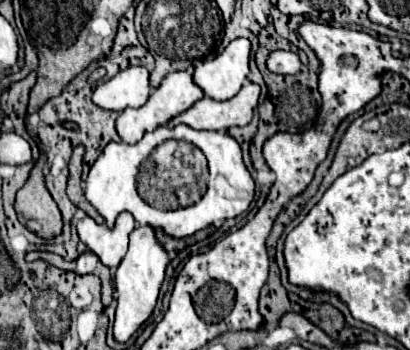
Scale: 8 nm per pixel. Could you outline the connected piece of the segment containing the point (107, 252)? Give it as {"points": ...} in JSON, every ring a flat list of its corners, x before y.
{"points":[[122,212,116,220,116,226,110,230,106,226,96,224,92,218,84,218,78,222,78,236,80,240,88,246,88,250,92,250,102,264,106,264,108,268,116,268,128,248,128,236,134,230,134,218,130,212]]}

